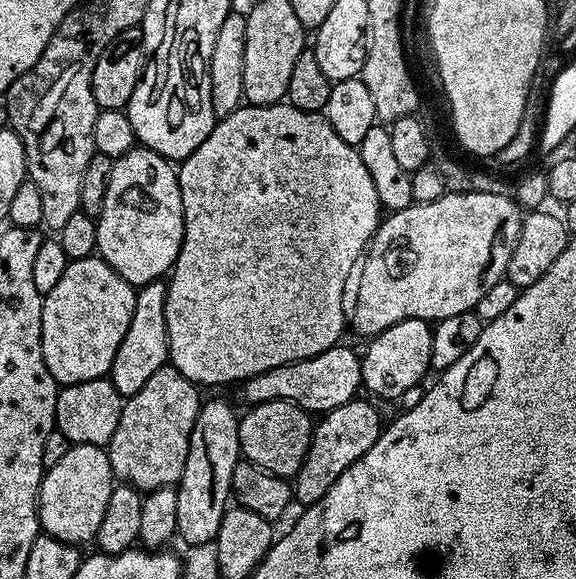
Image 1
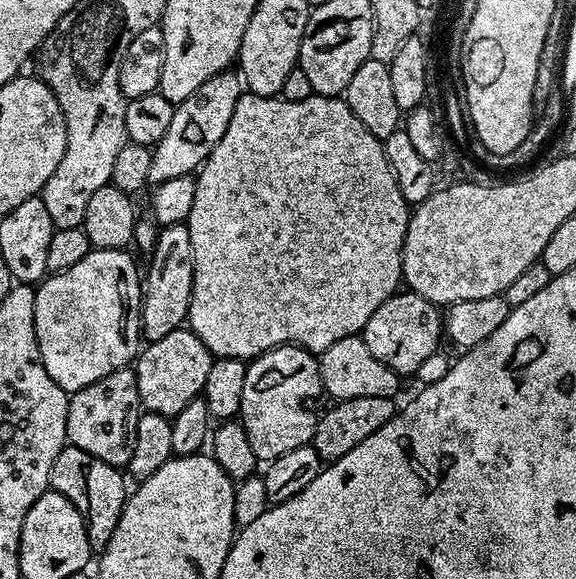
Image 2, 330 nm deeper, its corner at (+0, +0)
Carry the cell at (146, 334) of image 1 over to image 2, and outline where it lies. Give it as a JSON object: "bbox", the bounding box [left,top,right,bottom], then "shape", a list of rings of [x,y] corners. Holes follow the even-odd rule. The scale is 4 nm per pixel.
{"bbox":[140,223,194,342],"shape":[[[187,223],[161,227],[148,259],[148,272],[146,268],[142,276],[140,326],[143,339],[151,342],[166,338],[170,330],[181,327],[188,319],[194,286],[194,246],[190,246]]]}

